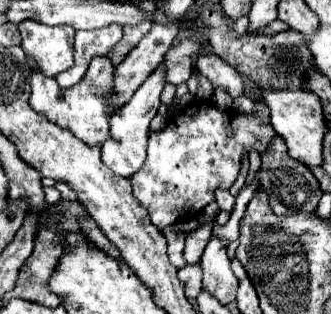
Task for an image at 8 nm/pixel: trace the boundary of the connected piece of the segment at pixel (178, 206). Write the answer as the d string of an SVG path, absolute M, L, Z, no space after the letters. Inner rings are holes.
M211 101L191 103L181 113L177 113L167 123L165 129L149 133L147 159L145 159L141 171L137 171L131 177L133 197L149 211L153 225L157 225L159 229L169 227L169 225L173 225L181 219L187 219L187 217L197 217L205 209L205 205L215 201L217 189L229 189L235 183L235 179L241 171L243 157L251 149L255 149L259 155L263 155L269 149L275 135L277 133L273 129L273 125L269 123L269 107L265 105L265 101L255 101L253 113L221 111Z

